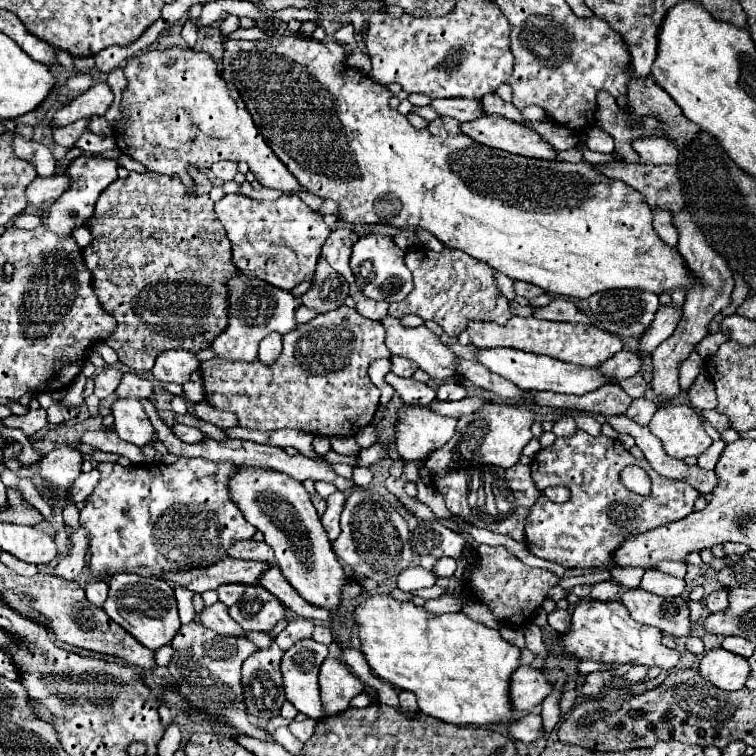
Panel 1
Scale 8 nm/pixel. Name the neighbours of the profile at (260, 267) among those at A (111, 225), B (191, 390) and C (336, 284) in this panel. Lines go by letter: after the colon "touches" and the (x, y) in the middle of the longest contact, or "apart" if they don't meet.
A: touches (226, 235)
B: apart
C: touches (315, 269)

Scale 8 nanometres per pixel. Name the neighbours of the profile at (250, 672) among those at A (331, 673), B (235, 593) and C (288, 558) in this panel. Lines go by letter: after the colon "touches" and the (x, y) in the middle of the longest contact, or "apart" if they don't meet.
A: apart
B: apart
C: apart

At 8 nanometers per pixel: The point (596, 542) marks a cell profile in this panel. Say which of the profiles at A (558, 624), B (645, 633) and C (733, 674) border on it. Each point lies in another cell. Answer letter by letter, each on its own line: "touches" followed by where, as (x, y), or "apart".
A: apart
B: apart
C: apart

